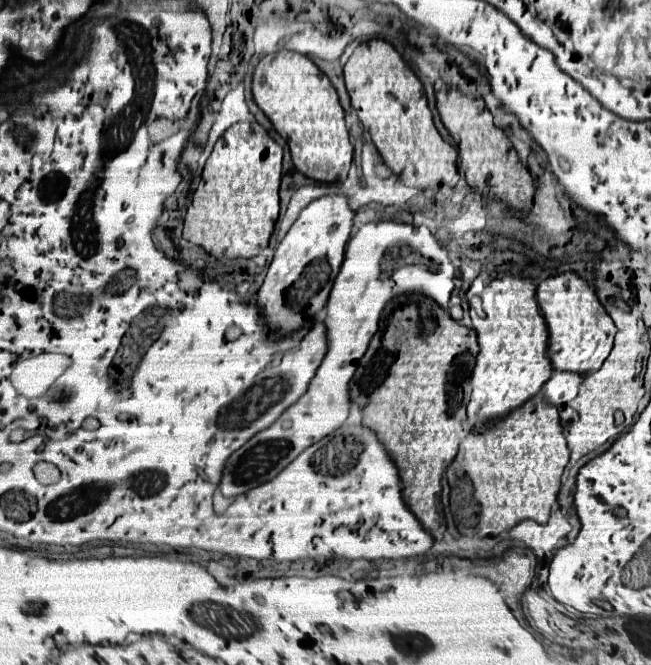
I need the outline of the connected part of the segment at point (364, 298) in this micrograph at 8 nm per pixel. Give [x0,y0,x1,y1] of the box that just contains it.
[220,221,456,499]

